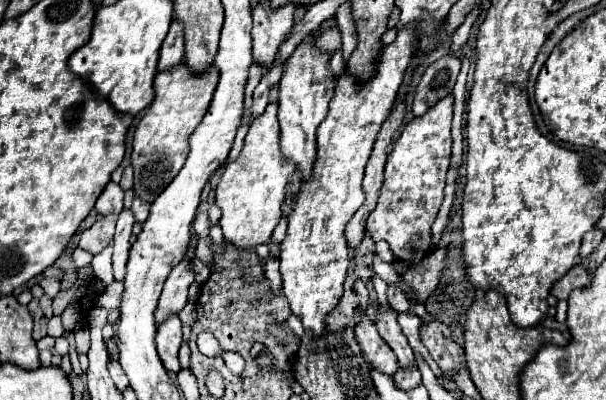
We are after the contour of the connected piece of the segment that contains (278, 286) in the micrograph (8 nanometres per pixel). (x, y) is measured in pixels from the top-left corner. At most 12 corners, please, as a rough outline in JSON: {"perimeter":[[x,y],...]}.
{"perimeter":[[269,256],[265,275],[274,294],[282,291],[278,258]]}

